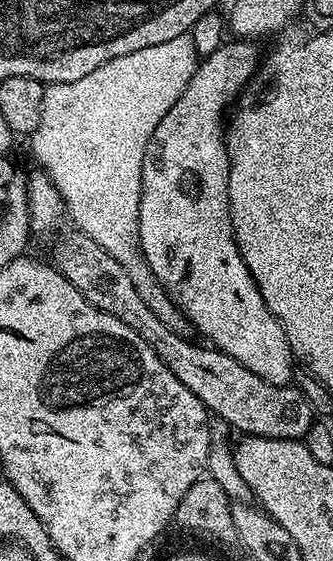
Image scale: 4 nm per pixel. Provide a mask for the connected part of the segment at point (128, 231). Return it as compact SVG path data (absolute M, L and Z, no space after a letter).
M187 34L112 58L104 66L96 66L92 74L76 78L76 82L51 84L44 94L40 126L29 137L30 148L42 163L39 165L60 190L65 215L74 219L73 227L92 238L104 254L116 258L148 310L172 334L186 339L191 339L195 330L142 257L138 219L146 147L156 126L160 126L160 118L184 94L199 63L193 38Z

